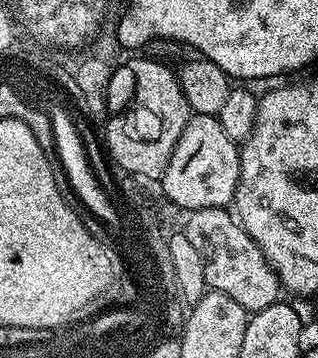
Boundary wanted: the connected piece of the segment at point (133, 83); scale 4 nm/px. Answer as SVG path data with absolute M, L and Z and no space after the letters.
M136 57L125 65L124 62L117 64L108 88L107 112L107 150L133 151L136 155L143 151L142 159L128 157L125 164L137 169L138 177L142 178L145 173L162 177L190 116L179 76L173 70L171 73L162 62L151 61L148 57Z

